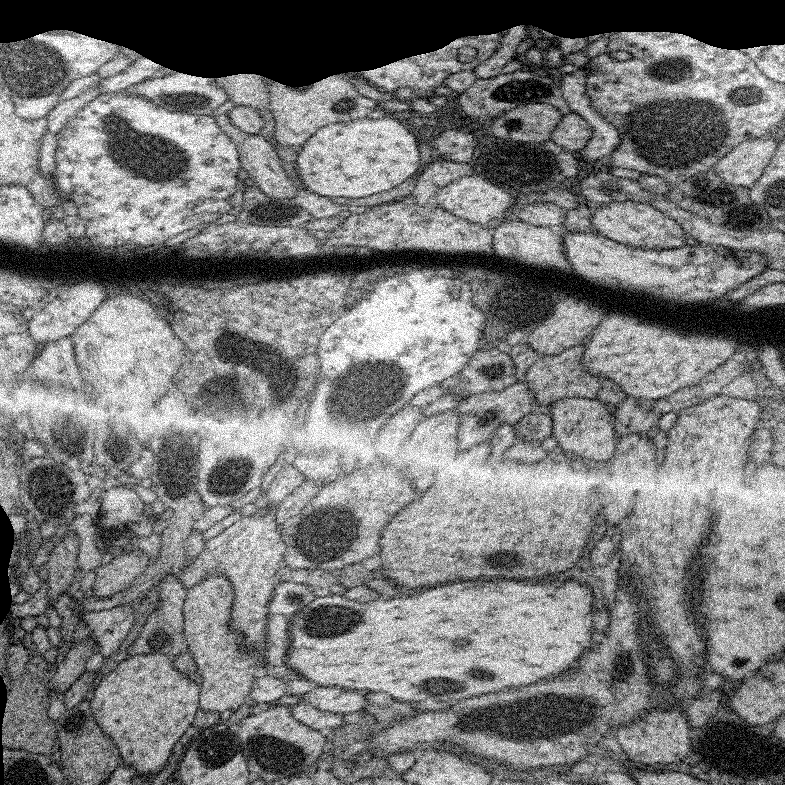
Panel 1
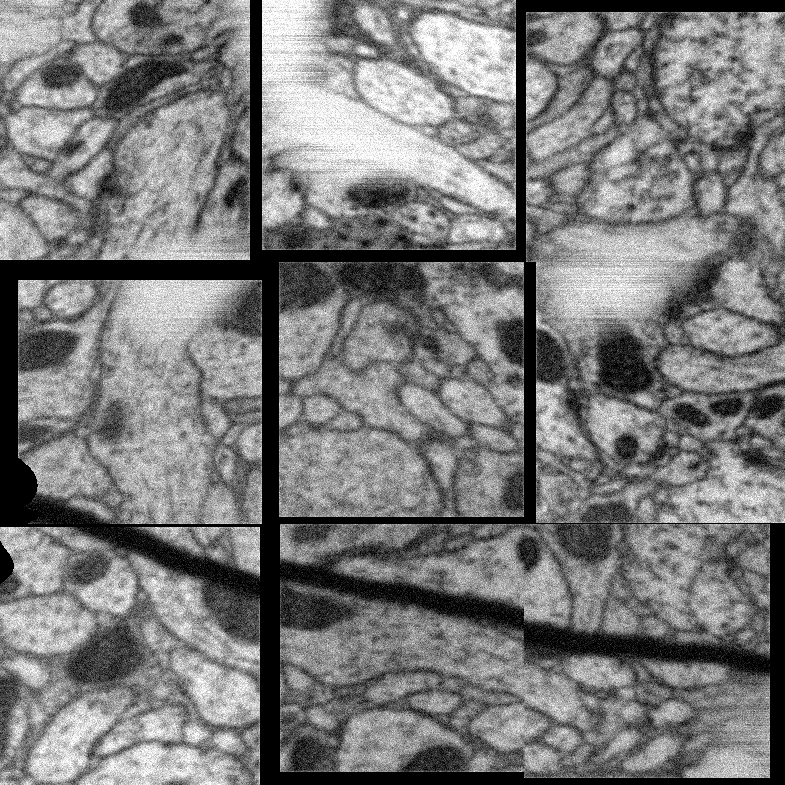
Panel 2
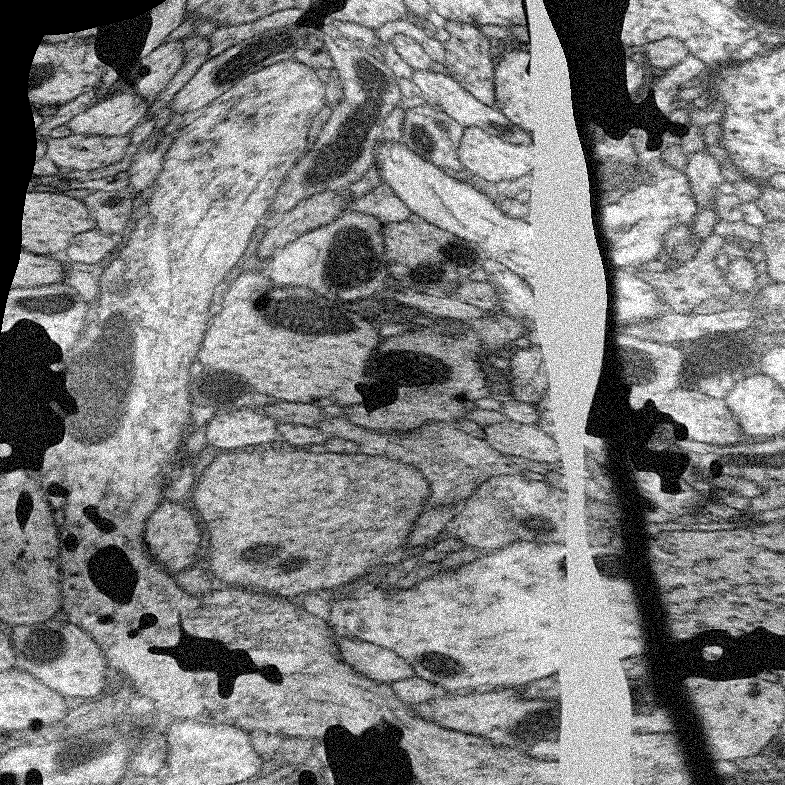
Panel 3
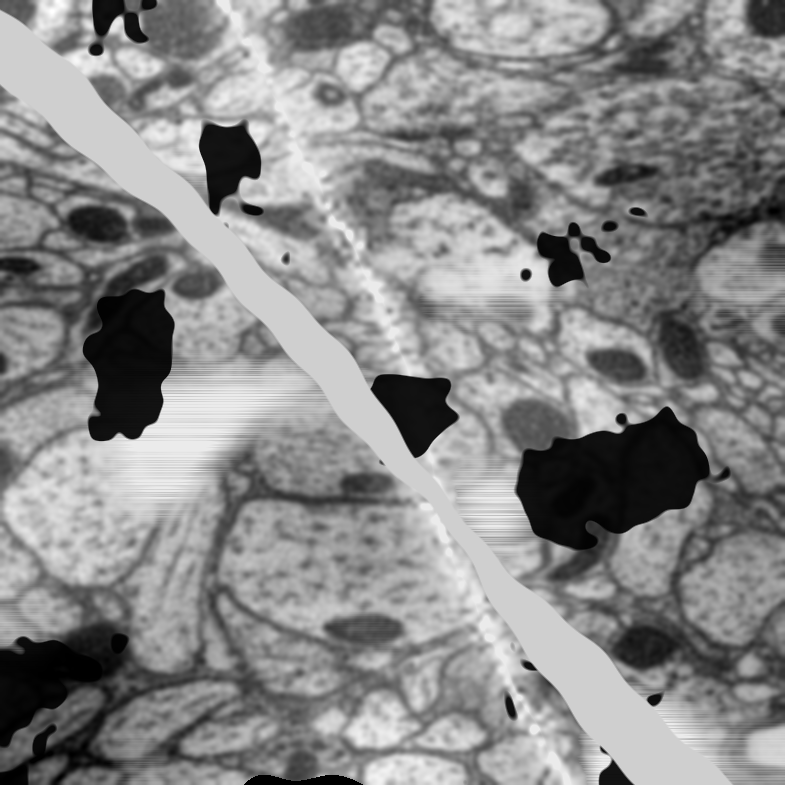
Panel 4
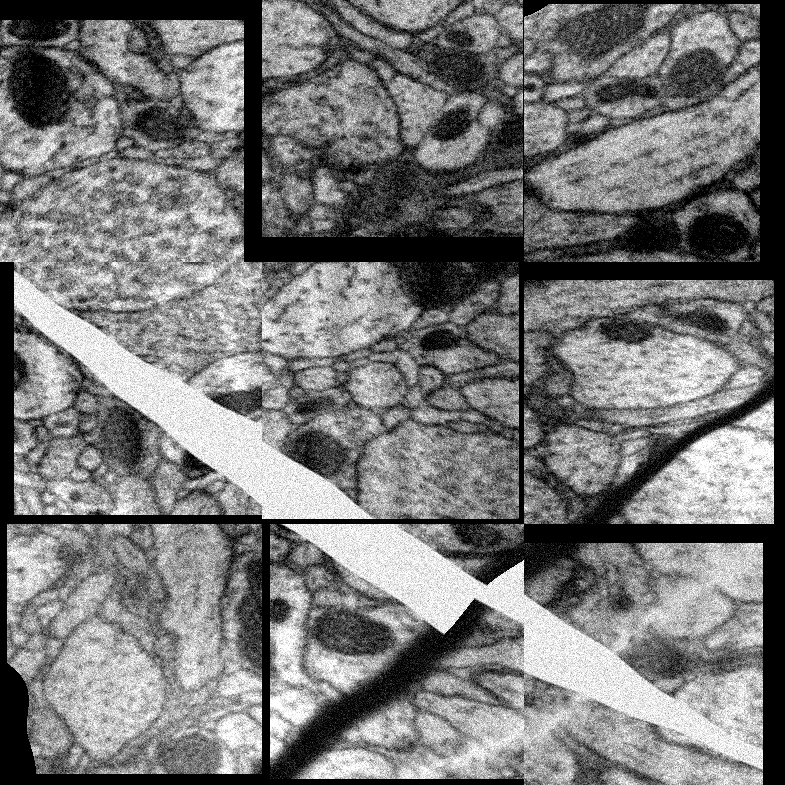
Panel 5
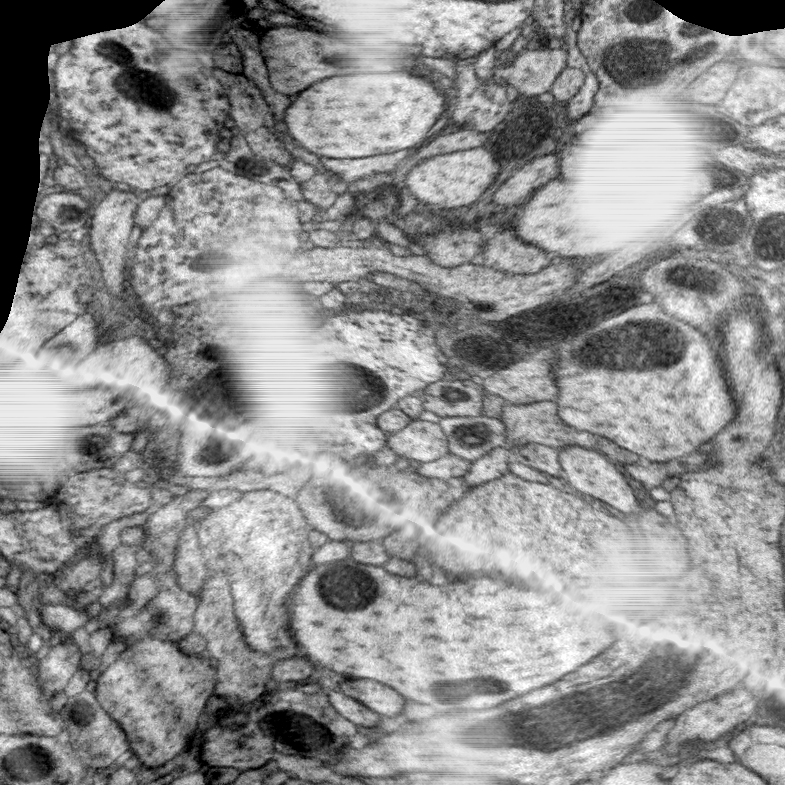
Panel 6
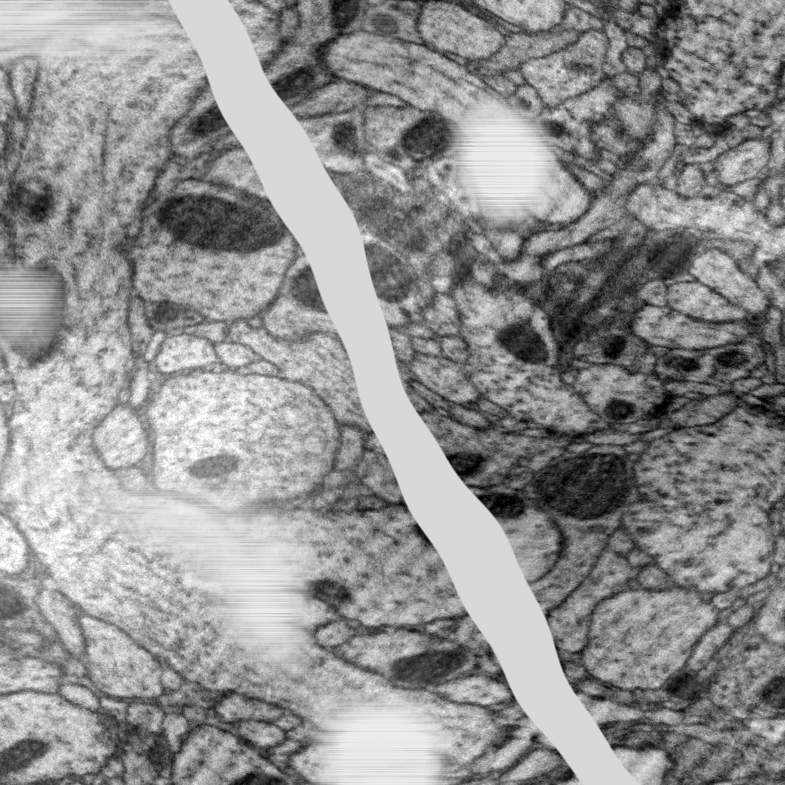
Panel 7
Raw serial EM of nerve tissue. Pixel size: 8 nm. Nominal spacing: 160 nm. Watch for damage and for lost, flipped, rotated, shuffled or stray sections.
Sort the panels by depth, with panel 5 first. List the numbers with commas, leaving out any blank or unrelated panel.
5, 4, 1, 6, 2, 7, 3

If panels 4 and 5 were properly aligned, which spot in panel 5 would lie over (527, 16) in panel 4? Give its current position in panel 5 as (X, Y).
(266, 35)

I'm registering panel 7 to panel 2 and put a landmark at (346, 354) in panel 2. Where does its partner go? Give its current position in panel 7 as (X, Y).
(268, 299)

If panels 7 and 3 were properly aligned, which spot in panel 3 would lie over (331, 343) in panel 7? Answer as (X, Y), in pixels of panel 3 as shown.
(425, 407)

